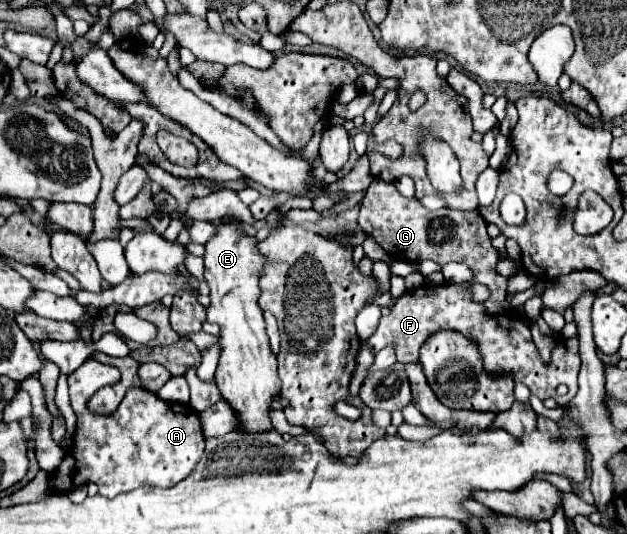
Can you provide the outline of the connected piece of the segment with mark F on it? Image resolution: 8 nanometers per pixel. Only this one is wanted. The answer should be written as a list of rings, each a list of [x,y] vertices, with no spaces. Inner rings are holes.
[[[465,280],[457,284],[443,284],[439,288],[421,286],[405,292],[401,298],[397,298],[395,306],[391,308],[391,314],[379,320],[375,334],[369,340],[365,340],[365,344],[369,346],[371,352],[379,352],[385,346],[395,346],[395,356],[399,362],[417,362],[419,348],[431,334],[439,330],[455,330],[461,332],[465,338],[475,340],[483,360],[483,368],[493,378],[509,374],[513,382],[523,382],[537,398],[545,400],[553,396],[559,404],[567,404],[577,394],[577,374],[581,368],[578,336],[569,339],[558,338],[558,359],[553,355],[549,364],[543,364],[531,340],[529,320],[525,316],[513,314],[515,310],[503,314],[489,314],[483,302],[473,300],[471,296],[473,284],[475,284],[473,280]],[[559,384],[565,384],[569,388],[569,392],[561,398],[555,394],[555,388]]]

